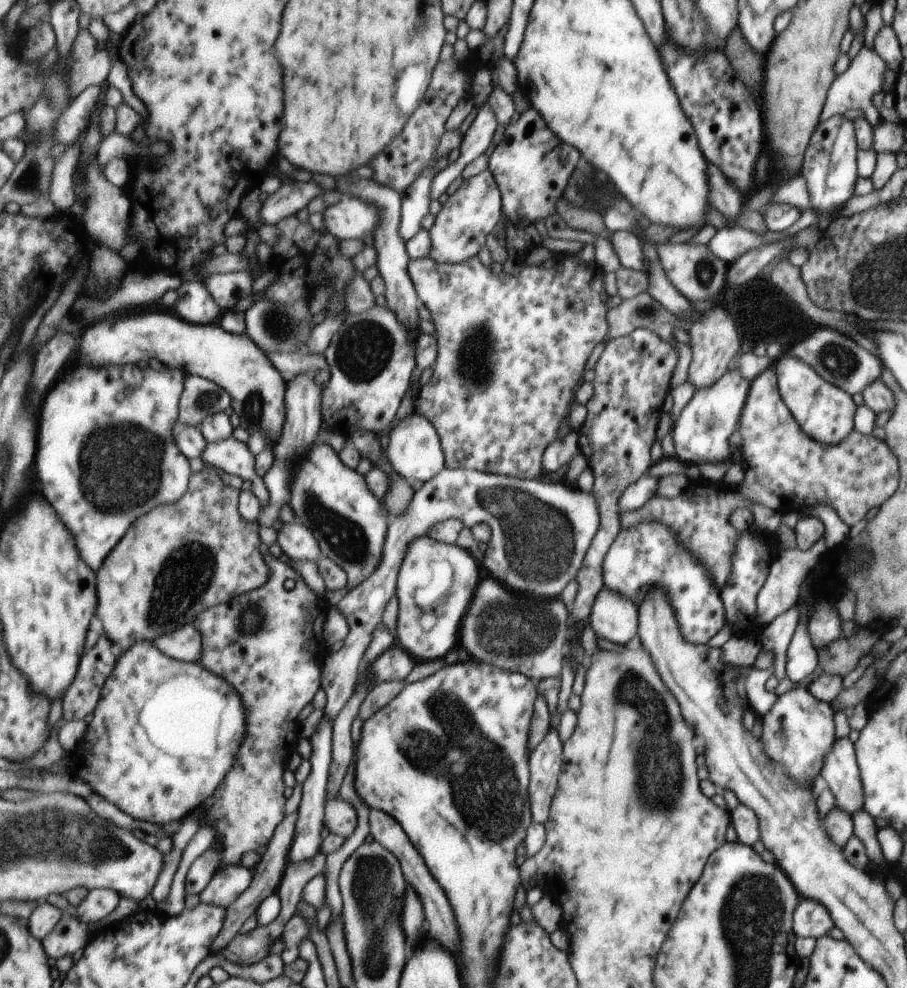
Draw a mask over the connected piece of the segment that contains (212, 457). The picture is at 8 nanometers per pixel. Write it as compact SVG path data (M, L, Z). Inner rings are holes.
M232 437L221 442L209 442L201 459L206 466L220 468L231 476L249 480L251 492L261 500L261 511L267 506L268 490L255 470L256 456L253 456L245 442L239 442L237 438Z

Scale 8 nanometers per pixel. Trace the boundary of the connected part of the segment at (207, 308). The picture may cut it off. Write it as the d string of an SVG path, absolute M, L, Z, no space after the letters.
M204 281L185 282L179 288L177 310L183 320L203 325L218 323L224 313Z

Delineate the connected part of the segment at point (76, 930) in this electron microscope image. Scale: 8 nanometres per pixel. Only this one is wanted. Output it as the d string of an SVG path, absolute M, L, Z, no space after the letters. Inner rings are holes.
M65 912L61 922L44 938L44 948L51 958L65 958L88 946L90 932L78 919Z

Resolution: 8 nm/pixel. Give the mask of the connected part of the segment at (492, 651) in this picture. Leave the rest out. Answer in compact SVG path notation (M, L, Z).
M485 574L463 619L460 647L476 662L522 673L536 685L543 679L561 678L569 612L559 599L507 589Z

